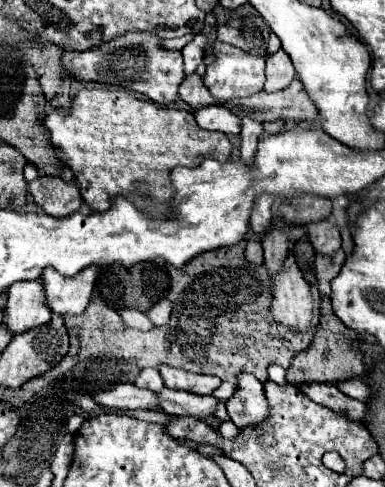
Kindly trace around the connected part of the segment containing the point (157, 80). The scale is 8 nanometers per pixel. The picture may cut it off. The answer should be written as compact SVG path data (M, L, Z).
M129 31L129 35L119 35L109 43L99 43L89 51L71 53L65 51L61 57L63 75L75 77L79 81L97 81L107 85L117 85L129 91L137 91L157 105L169 105L177 99L179 83L183 81L183 57L181 51L169 51L161 47L159 35L151 31Z

